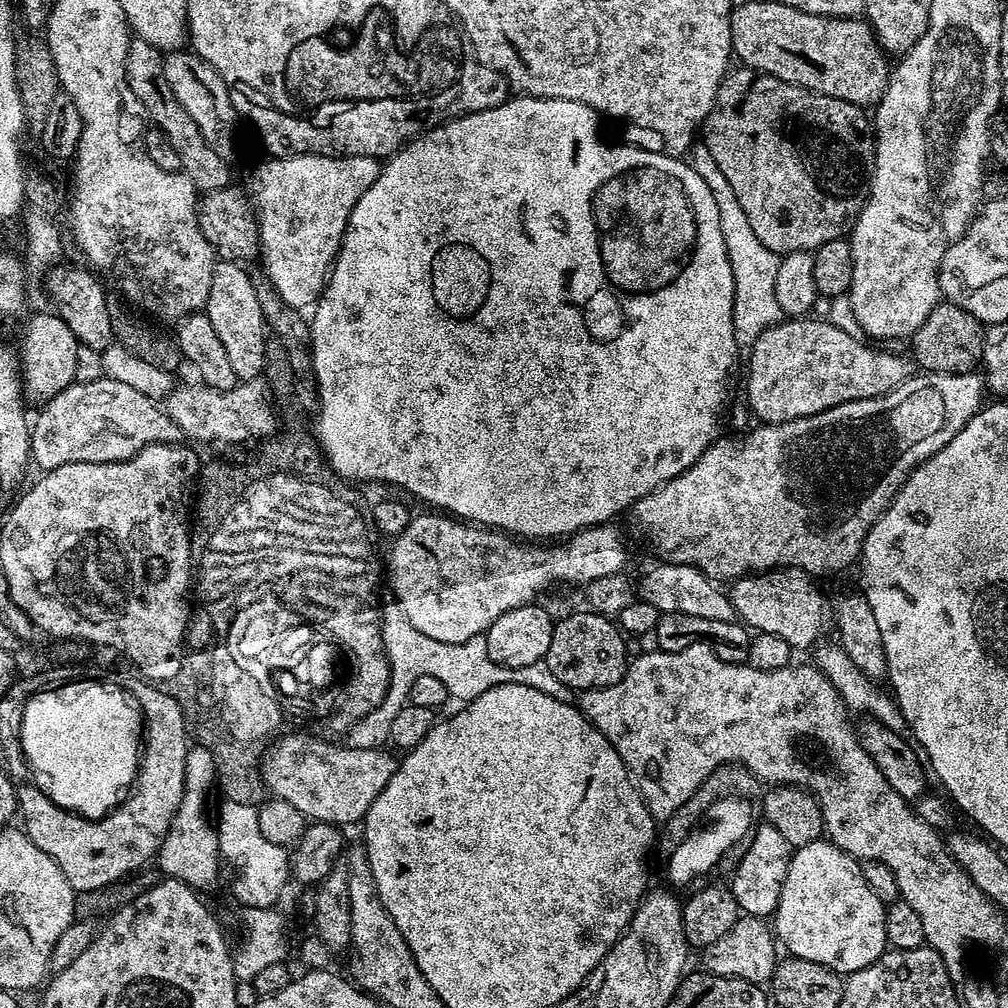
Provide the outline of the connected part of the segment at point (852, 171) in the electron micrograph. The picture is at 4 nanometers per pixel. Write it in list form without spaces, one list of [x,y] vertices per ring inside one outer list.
[[[740,66],[737,69],[737,72],[729,71],[723,82],[720,83],[720,89],[714,98],[714,106],[702,125],[702,142],[710,150],[710,154],[714,154],[714,162],[718,162],[718,170],[722,170],[722,174],[726,174],[726,182],[730,182],[730,190],[734,190],[734,198],[738,198],[738,206],[742,206],[742,210],[746,210],[746,218],[750,218],[750,226],[754,226],[754,234],[758,234],[762,246],[766,246],[778,254],[794,251],[815,253],[817,248],[821,248],[826,242],[841,239],[851,229],[868,198],[872,169],[876,167],[876,141],[868,138],[864,144],[863,156],[859,146],[856,145],[855,134],[844,132],[852,122],[851,114],[861,112],[861,105],[830,98],[828,95],[818,95],[805,88],[782,82],[764,72],[758,72],[755,68]]]

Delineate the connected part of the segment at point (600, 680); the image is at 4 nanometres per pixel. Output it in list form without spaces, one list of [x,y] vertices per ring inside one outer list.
[[[593,610],[585,611],[572,612],[565,620],[557,619],[553,623],[546,657],[548,665],[554,670],[554,678],[573,690],[614,686],[624,677],[630,663],[625,637],[609,617]]]

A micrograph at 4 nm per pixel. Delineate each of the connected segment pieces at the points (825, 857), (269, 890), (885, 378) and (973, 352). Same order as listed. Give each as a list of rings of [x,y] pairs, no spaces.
[[[821,838],[791,853],[782,894],[774,913],[774,932],[779,943],[789,948],[787,951],[791,955],[847,974],[870,966],[889,947],[885,911],[886,906],[878,894],[866,886],[861,861],[849,852],[844,852],[831,840]]]
[[[241,799],[226,801],[220,808],[216,829],[221,857],[234,866],[232,894],[242,908],[274,908],[291,877],[289,853],[262,834],[259,809]]]
[[[788,318],[778,324],[771,324],[750,346],[748,356],[748,404],[765,424],[779,424],[782,418],[813,416],[842,402],[854,402],[862,398],[874,398],[883,392],[896,388],[903,380],[913,375],[911,359],[903,360],[892,352],[879,352],[863,339],[855,340],[844,328],[827,324],[824,320],[811,318]]]
[[[941,302],[937,304],[935,310],[926,318],[926,322],[922,322],[920,329],[910,338],[913,352],[911,355],[919,367],[921,364],[921,369],[924,372],[971,372],[983,361],[985,331],[985,325],[976,320],[974,314],[962,310],[957,304]]]

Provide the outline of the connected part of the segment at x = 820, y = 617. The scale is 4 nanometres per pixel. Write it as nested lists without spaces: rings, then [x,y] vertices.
[[[777,568],[731,581],[730,599],[735,615],[749,629],[778,634],[800,650],[808,644],[808,628],[816,628],[824,620],[824,600],[812,583],[813,577],[799,568]]]

